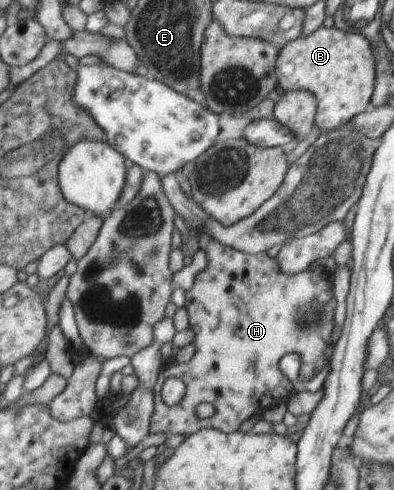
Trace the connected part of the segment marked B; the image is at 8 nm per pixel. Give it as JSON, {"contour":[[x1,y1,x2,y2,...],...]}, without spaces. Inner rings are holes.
{"contour":[[321,25,315,32,293,39,281,48,277,74,283,91,307,90,315,96,315,126,324,132,341,132,353,117,370,108,376,88,376,52,365,33]]}

